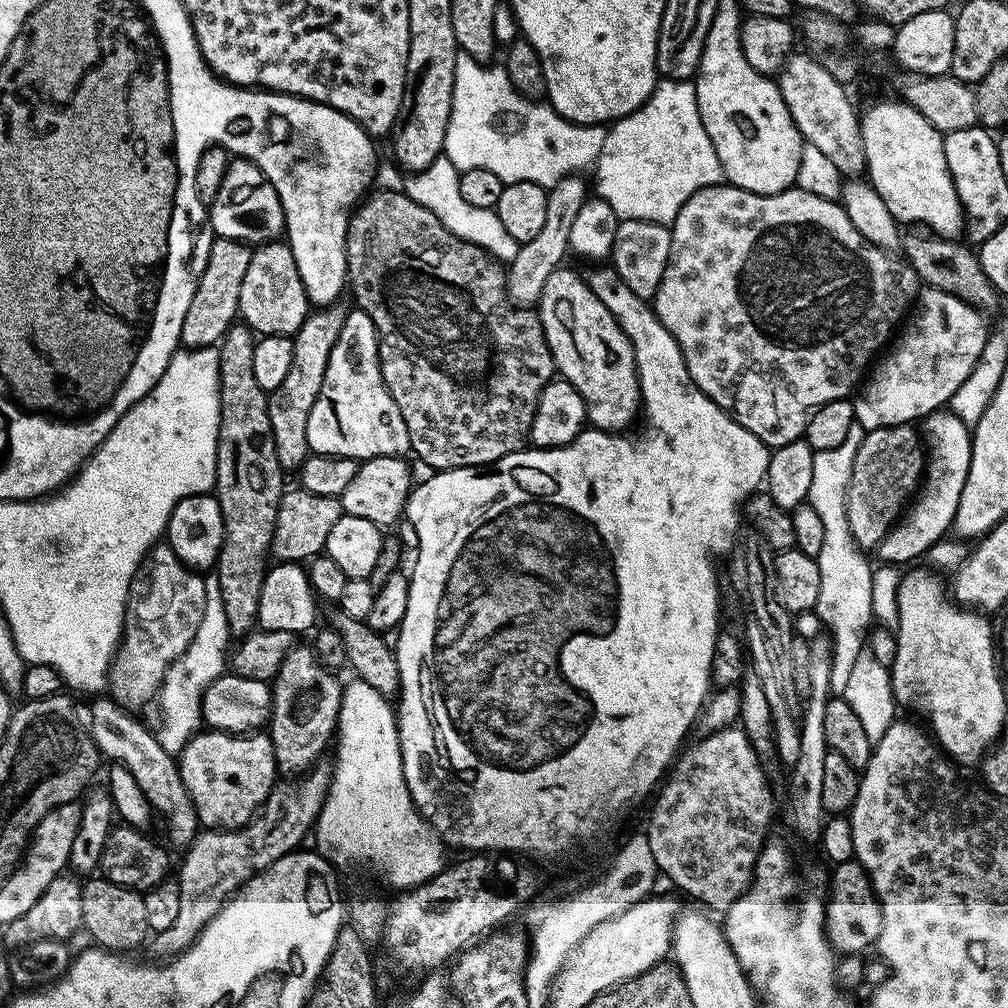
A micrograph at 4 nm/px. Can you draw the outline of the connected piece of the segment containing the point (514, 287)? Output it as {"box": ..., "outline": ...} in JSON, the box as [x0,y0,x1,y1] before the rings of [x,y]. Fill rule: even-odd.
{"box":[506,174,590,306],"outline":[[[573,174],[562,178],[553,188],[548,189],[546,198],[546,223],[538,238],[519,245],[517,257],[506,268],[506,295],[517,306],[536,306],[540,303],[542,286],[546,286],[546,278],[554,274],[554,270],[565,263],[564,255],[569,255],[570,230],[573,229],[574,218],[578,210],[590,197],[590,188],[584,185],[585,177]]]}

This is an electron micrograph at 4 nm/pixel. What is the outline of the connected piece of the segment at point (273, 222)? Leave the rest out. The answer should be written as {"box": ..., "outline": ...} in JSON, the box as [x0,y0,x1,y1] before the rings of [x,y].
{"box":[210,158,285,246],"outline":[[[236,158],[231,161],[222,178],[222,186],[218,186],[218,194],[212,199],[210,205],[210,228],[217,237],[225,236],[231,240],[241,240],[249,246],[259,246],[275,241],[276,236],[285,231],[284,211],[280,205],[278,194],[274,186],[264,177],[264,172],[251,160]]]}

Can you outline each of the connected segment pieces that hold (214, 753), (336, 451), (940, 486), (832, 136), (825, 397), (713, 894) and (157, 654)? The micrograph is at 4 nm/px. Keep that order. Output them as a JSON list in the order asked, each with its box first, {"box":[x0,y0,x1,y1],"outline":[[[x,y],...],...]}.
[{"box":[178,730,278,829],"outline":[[[204,730],[195,735],[189,743],[185,746],[184,750],[178,756],[178,763],[180,766],[180,773],[182,774],[182,782],[186,786],[186,790],[190,794],[190,798],[196,807],[196,817],[200,819],[201,825],[205,829],[241,829],[250,820],[253,819],[264,807],[267,802],[269,794],[272,789],[278,784],[278,769],[276,767],[276,759],[274,758],[274,746],[272,745],[271,735],[268,734],[233,734],[230,732],[218,732],[215,730]]]},{"box":[306,311,409,462],"outline":[[[349,311],[346,322],[342,322],[342,334],[338,334],[338,342],[334,342],[334,350],[330,350],[330,362],[326,362],[326,378],[322,378],[318,402],[314,402],[314,410],[310,410],[306,434],[309,449],[313,453],[321,456],[345,456],[357,462],[373,460],[376,456],[403,457],[404,451],[409,451],[406,422],[402,422],[402,414],[394,398],[390,398],[388,387],[382,378],[380,343],[376,327],[364,312]]]},{"box":[874,410,973,565],"outline":[[[934,410],[929,416],[923,417],[922,424],[922,440],[926,445],[926,471],[915,493],[914,503],[893,524],[888,536],[882,538],[882,542],[874,550],[885,565],[911,565],[916,562],[911,560],[918,559],[923,552],[931,553],[934,546],[945,539],[944,531],[948,532],[953,527],[959,498],[970,470],[973,433],[969,425],[961,422],[950,410]]]},{"box":[778,54,865,177],"outline":[[[799,54],[789,56],[784,69],[778,74],[778,83],[782,98],[786,102],[788,112],[792,115],[794,126],[799,130],[801,137],[807,143],[818,147],[831,160],[833,169],[841,172],[841,177],[859,177],[865,171],[865,151],[862,150],[859,115],[848,98],[845,85],[837,82],[827,65],[824,67],[812,57],[799,56]]]},{"box":[654,182,918,449],"outline":[[[727,182],[699,189],[686,201],[682,210],[678,210],[677,216],[671,222],[670,258],[666,262],[666,274],[662,274],[662,282],[658,286],[654,301],[656,317],[678,342],[682,358],[690,370],[690,378],[694,378],[701,390],[731,420],[750,430],[750,434],[758,437],[769,449],[781,448],[786,446],[786,442],[801,439],[813,412],[826,406],[826,402],[853,395],[854,389],[861,383],[862,377],[873,363],[872,355],[884,343],[889,343],[888,335],[897,331],[896,323],[909,315],[918,296],[918,277],[912,265],[903,259],[891,260],[888,257],[891,255],[885,249],[866,242],[866,238],[862,238],[862,234],[854,230],[854,222],[850,222],[843,207],[835,199],[832,201],[819,196],[818,192],[807,192],[793,186],[773,196],[763,196],[750,190],[735,188]]]},{"box":[646,727,772,910],"outline":[[[743,727],[723,728],[699,738],[701,740],[694,741],[692,745],[689,743],[675,757],[666,779],[659,785],[655,793],[656,801],[652,804],[652,813],[648,816],[646,835],[650,850],[654,850],[656,867],[663,875],[665,872],[686,895],[705,904],[700,905],[705,909],[726,910],[748,889],[760,851],[769,839],[772,792],[768,789],[768,780],[764,777],[763,770],[760,769],[761,757],[749,742]]]},{"box":[108,542,206,710],"outline":[[[158,542],[148,551],[148,555],[140,569],[134,574],[132,585],[128,591],[128,605],[124,611],[124,630],[122,639],[116,649],[112,666],[108,670],[108,688],[111,699],[121,708],[137,710],[143,704],[160,696],[160,688],[166,678],[167,670],[173,661],[186,654],[202,623],[203,611],[206,610],[205,577],[199,571],[183,564],[174,554],[167,542]]]}]

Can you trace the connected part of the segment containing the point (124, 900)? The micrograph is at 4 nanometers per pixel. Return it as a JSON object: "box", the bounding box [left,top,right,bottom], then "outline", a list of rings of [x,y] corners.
{"box":[82,878,149,954],"outline":[[[97,878],[82,887],[82,922],[83,931],[93,945],[107,948],[110,952],[132,954],[140,943],[149,939],[146,922],[146,902],[144,892],[116,885],[105,878]]]}

